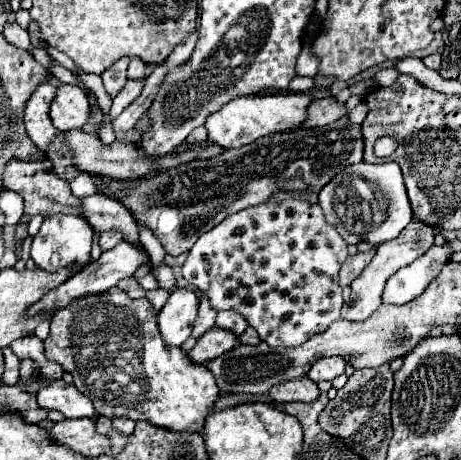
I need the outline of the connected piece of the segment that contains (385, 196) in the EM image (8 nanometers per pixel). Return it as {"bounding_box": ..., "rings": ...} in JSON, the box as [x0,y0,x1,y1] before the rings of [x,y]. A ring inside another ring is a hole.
{"bounding_box":[318,161,414,247],"rings":[[[362,161],[346,167],[318,193],[318,205],[324,209],[328,221],[338,229],[344,241],[350,245],[366,241],[378,247],[386,241],[396,239],[402,233],[402,229],[414,219],[412,209],[408,205],[402,171],[396,163],[370,165]],[[356,189],[374,189],[374,199],[368,201],[356,197]]]}

